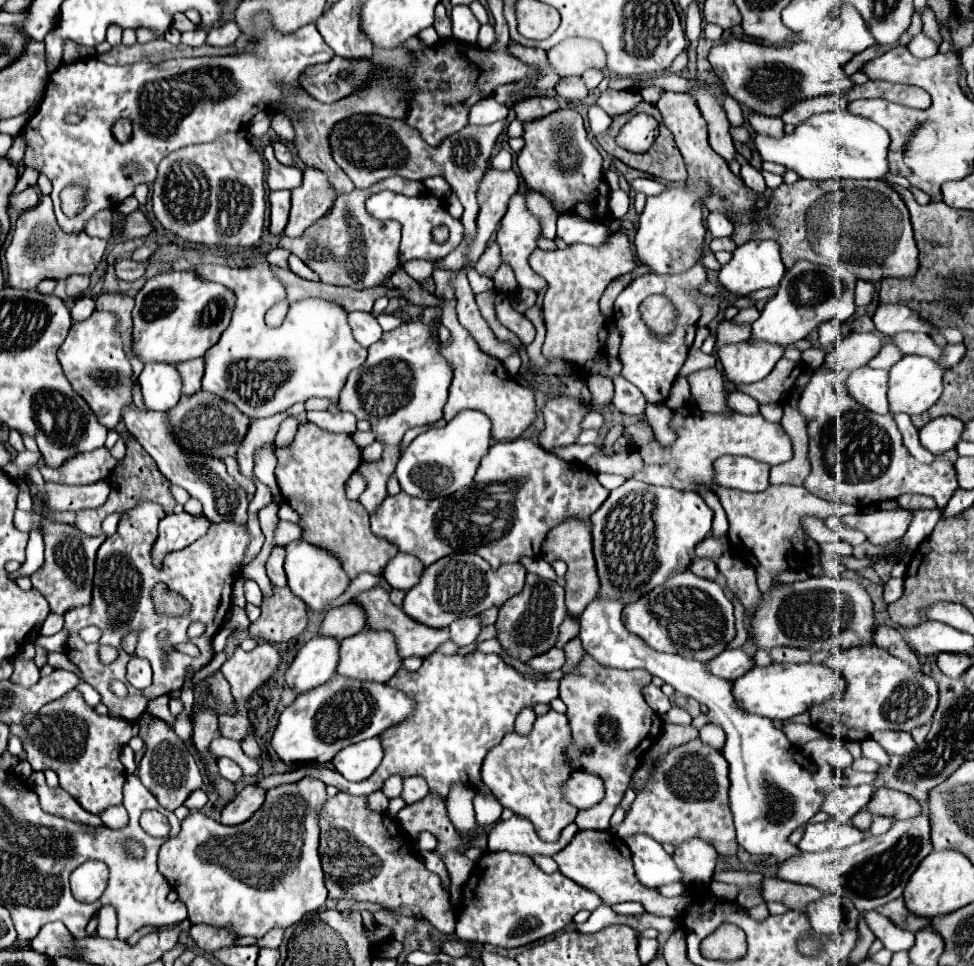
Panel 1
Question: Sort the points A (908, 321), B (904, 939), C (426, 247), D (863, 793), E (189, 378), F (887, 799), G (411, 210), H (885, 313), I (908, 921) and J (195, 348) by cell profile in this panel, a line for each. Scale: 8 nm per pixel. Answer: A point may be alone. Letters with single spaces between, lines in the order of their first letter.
A H
B
C G
D
E
F
I
J

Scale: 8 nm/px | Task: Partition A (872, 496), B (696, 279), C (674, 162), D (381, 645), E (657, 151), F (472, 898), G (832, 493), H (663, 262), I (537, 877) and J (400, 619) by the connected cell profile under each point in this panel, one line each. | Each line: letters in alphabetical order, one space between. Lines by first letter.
A G
B
C E
D
F I
H
J

